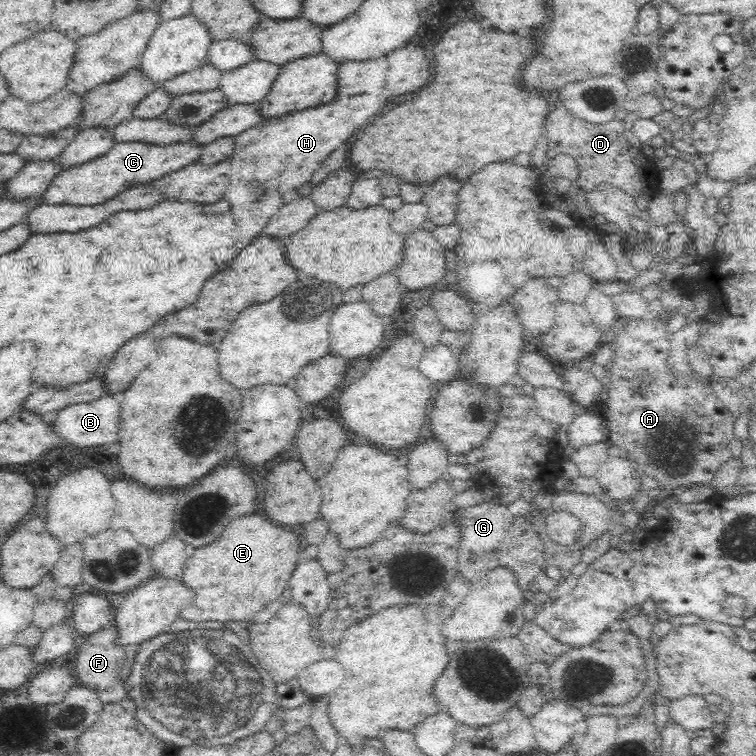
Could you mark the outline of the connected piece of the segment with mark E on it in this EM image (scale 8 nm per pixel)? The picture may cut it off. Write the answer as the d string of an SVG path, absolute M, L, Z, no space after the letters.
M246 514L232 520L224 534L208 546L194 550L186 570L182 572L183 583L195 590L192 605L184 608L180 617L184 620L252 620L260 610L269 610L284 600L284 590L289 588L290 578L303 557L303 541L294 532L272 524L260 514Z

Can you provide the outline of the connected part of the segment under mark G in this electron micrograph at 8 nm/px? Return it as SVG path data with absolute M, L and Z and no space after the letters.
M478 504L469 508L458 508L458 515L454 516L461 523L462 541L459 550L459 573L473 583L484 574L498 566L504 566L514 572L522 592L529 598L527 590L540 574L544 566L544 544L534 530L533 520L529 517L514 517L507 508L494 504Z

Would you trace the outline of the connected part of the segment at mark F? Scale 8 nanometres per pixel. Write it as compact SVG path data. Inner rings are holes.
M113 626L102 628L85 637L86 642L78 646L78 660L74 666L79 684L91 686L97 690L106 689L118 680L118 674L120 674L125 660L124 648L115 642L118 638L118 628Z

